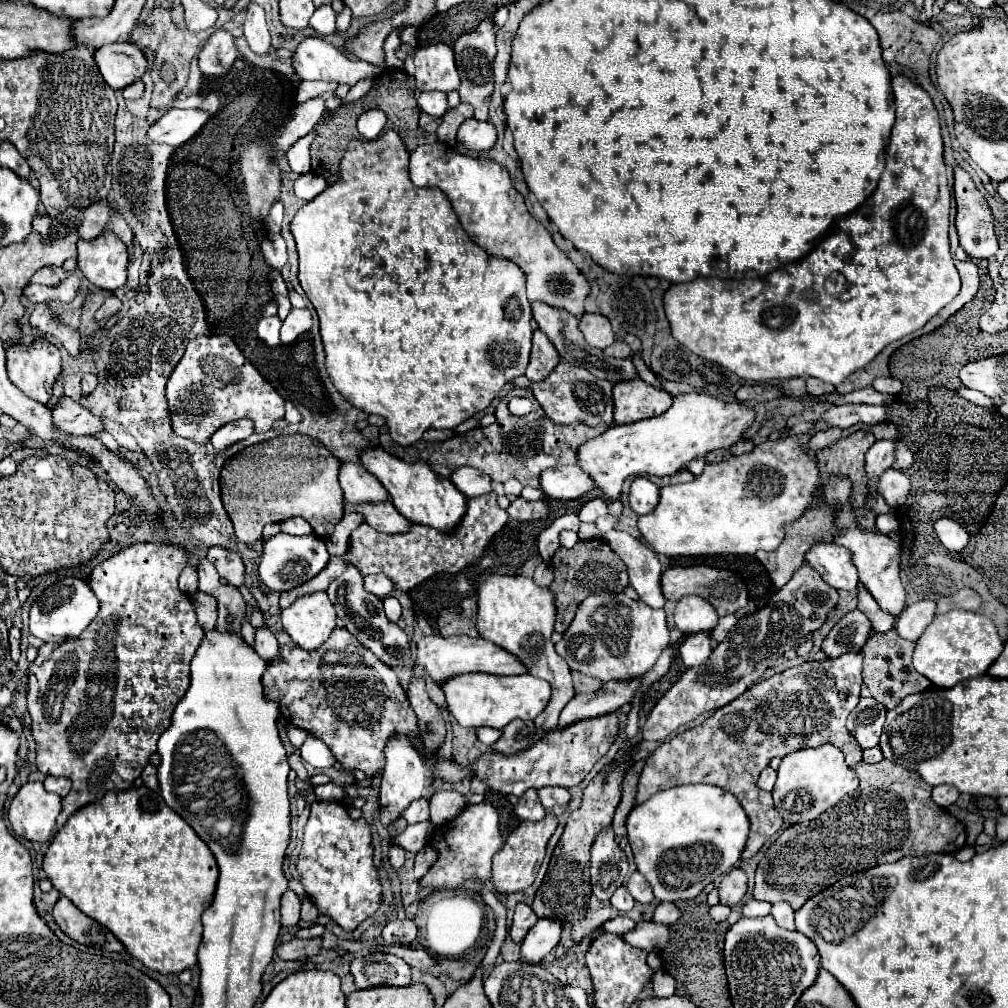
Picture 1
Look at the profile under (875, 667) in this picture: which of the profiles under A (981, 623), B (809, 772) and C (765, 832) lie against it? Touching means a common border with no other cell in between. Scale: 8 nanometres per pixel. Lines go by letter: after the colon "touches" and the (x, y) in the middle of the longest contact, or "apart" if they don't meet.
A: touches (916, 669)
B: apart
C: touches (862, 665)

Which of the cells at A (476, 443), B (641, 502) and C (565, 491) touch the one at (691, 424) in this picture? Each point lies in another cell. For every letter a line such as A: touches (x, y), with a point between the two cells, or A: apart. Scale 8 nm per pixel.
A: touches (587, 441)
B: touches (642, 475)
C: touches (588, 475)

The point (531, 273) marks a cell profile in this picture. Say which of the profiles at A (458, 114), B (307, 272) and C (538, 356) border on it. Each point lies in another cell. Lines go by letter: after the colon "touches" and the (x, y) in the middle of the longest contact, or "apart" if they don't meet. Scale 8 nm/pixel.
A: touches (445, 143)
B: touches (465, 230)
C: apart

